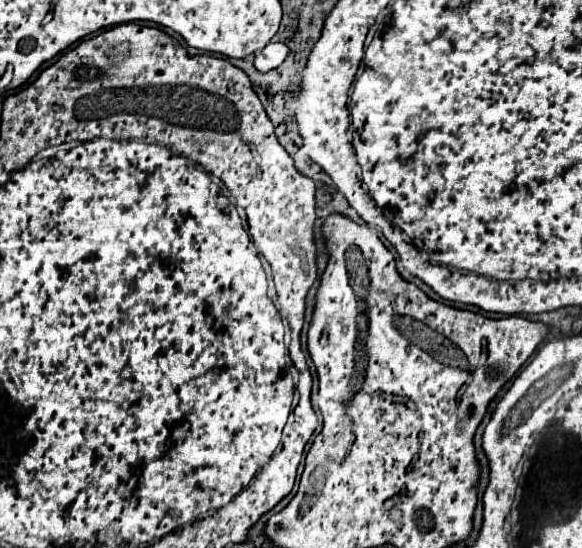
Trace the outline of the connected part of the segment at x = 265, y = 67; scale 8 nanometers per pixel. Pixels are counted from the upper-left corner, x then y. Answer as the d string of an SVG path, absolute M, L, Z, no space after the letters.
M270 42L264 50L260 50L256 54L256 60L254 60L254 66L260 70L260 72L268 72L272 68L278 68L286 56L290 54L290 48L282 42Z

